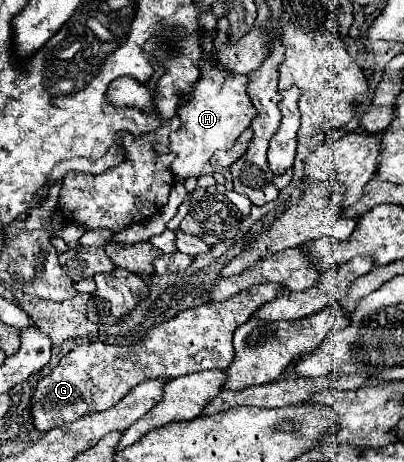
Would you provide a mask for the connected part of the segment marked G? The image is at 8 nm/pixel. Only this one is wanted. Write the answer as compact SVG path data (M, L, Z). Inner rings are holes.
M277 283L255 285L251 291L241 291L223 303L209 303L181 311L177 317L149 329L147 337L131 345L87 343L67 353L59 365L39 381L33 395L33 423L39 431L49 431L63 423L71 423L87 413L103 411L121 401L135 385L145 379L165 377L175 379L205 369L227 369L233 353L233 333L237 327L265 303L283 295L285 289Z

